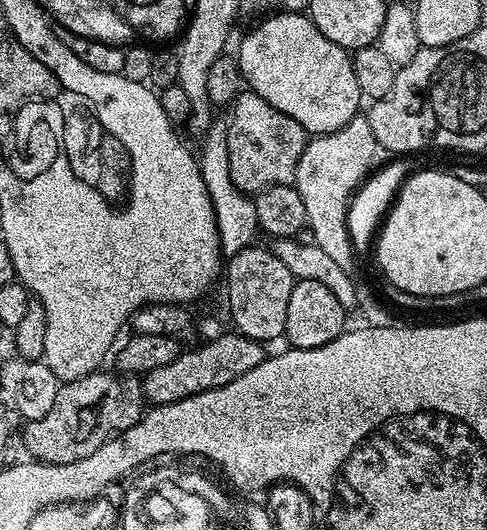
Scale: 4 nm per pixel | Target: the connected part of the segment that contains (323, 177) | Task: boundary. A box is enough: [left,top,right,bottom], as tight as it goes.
[295,114,379,273]

